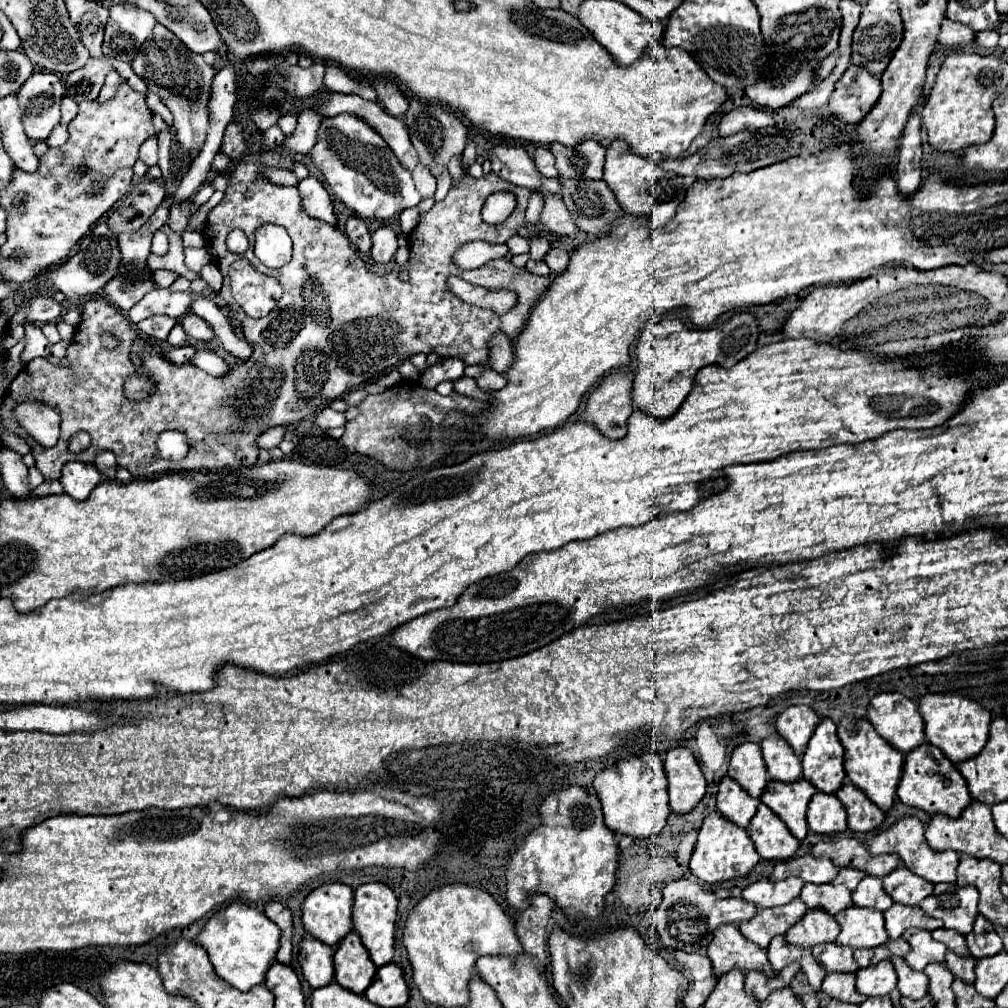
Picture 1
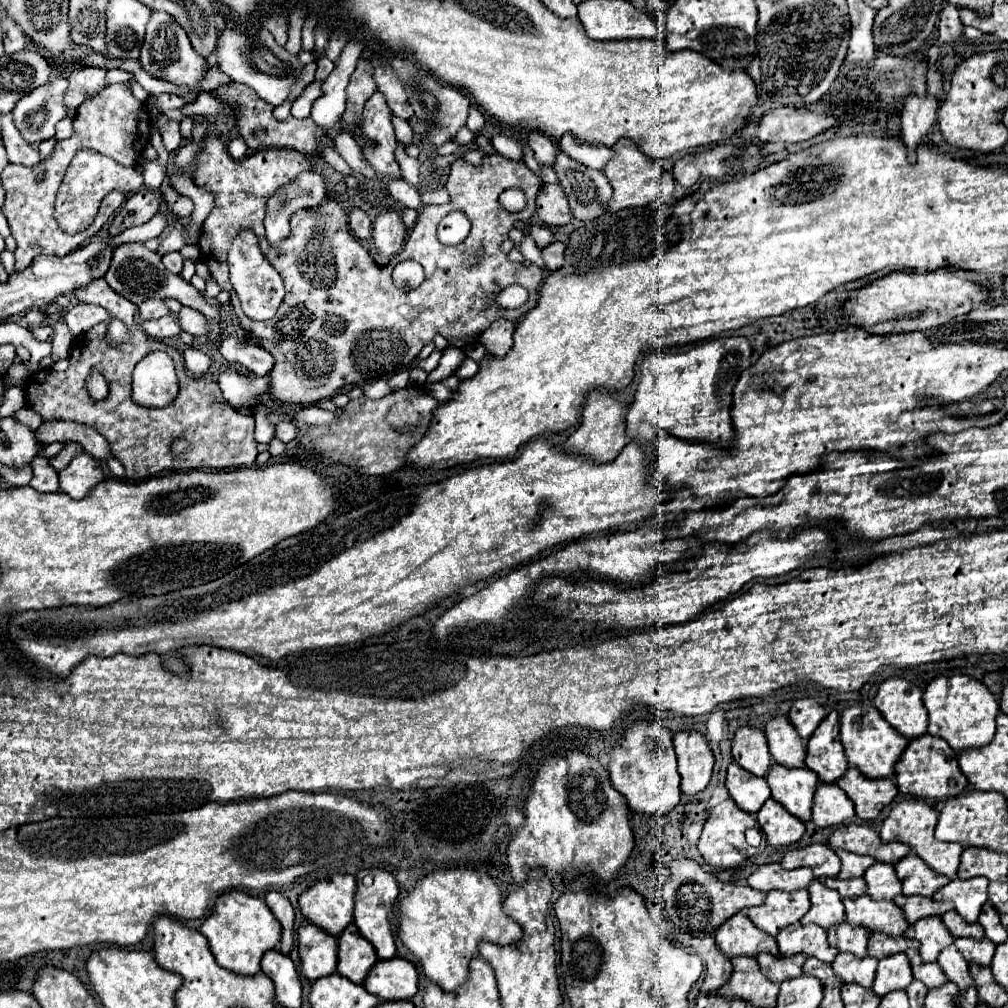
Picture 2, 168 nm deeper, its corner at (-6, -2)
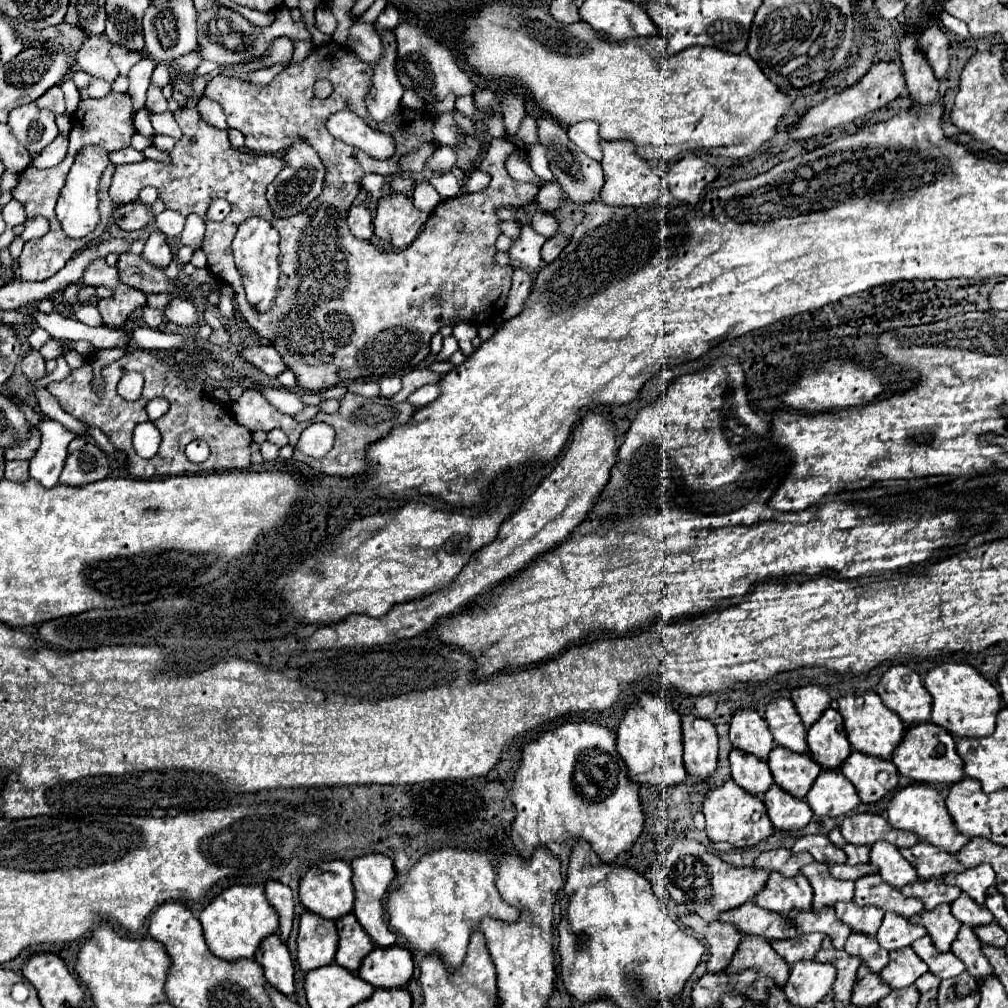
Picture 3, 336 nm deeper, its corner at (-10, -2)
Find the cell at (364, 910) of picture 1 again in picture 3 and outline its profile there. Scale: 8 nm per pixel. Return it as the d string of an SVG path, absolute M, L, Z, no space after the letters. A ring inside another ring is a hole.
M368 853L362 857L356 857L352 863L352 871L354 871L354 909L352 913L358 917L360 925L364 927L364 931L372 937L372 941L380 947L392 947L396 943L396 935L390 931L390 927L386 925L384 917L382 917L382 895L390 889L390 883L394 879L394 865L392 859L386 855L376 855L376 853Z

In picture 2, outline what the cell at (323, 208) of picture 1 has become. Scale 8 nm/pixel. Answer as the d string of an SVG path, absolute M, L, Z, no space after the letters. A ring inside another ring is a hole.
M306 171L296 177L294 183L288 183L278 189L268 201L268 213L264 219L266 239L270 245L278 245L290 235L290 215L296 209L318 207L328 199L326 183L320 173Z

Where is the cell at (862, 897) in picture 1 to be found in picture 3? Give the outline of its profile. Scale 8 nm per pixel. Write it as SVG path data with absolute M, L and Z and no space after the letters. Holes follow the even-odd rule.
M886 841L872 845L870 861L878 867L882 879L896 889L900 889L906 883L916 879L916 869L912 869L912 865L908 865L908 861L904 861L900 851L894 845L888 845Z

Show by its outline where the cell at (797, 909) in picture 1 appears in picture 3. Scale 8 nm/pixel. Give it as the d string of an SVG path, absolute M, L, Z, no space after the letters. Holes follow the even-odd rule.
M772 871L768 885L764 885L764 889L752 897L752 901L782 915L790 913L792 909L806 911L812 907L812 887L802 873L796 877L784 877L782 873Z

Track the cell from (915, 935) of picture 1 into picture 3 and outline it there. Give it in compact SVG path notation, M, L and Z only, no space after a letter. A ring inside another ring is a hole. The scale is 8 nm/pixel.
M940 905L932 911L922 911L918 917L918 923L922 923L928 929L928 935L932 937L936 949L948 951L952 941L958 935L960 921L956 921L950 913L950 905Z

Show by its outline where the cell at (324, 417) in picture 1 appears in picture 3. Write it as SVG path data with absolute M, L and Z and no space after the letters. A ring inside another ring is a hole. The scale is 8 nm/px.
M260 387L260 393L264 395L264 399L274 405L280 413L288 413L294 415L298 411L302 411L306 405L298 399L296 393L290 393L288 389L278 389L278 387Z

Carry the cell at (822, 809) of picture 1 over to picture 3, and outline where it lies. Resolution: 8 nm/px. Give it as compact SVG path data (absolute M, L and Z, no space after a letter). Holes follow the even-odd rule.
M824 769L806 795L810 809L816 815L844 815L860 805L856 787L842 775L840 769Z

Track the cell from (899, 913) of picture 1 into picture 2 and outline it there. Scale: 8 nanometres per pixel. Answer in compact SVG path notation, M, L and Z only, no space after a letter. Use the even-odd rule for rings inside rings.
M898 895L894 899L894 903L902 909L906 921L910 925L914 925L914 921L918 921L922 917L930 917L930 915L940 917L952 907L952 903L936 903L930 897L904 897L904 895Z

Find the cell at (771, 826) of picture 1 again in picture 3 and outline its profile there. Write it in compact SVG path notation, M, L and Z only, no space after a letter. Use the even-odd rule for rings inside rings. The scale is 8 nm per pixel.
M776 783L768 789L768 793L764 793L764 805L772 825L780 831L798 831L806 827L814 815L804 799L790 797L790 793L780 789Z

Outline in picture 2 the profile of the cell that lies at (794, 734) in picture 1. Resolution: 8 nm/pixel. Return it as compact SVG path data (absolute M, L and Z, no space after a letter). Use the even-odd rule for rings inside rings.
M800 699L792 705L788 719L790 723L796 727L796 731L800 733L802 741L806 743L810 739L810 735L814 733L814 729L820 725L820 721L826 717L824 709L814 701L814 699Z

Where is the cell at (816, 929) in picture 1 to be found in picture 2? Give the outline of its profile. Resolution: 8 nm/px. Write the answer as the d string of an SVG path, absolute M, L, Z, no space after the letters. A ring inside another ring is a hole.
M816 879L810 883L808 887L810 893L810 901L812 907L810 911L800 919L802 925L806 923L816 923L822 929L830 929L830 927L838 927L846 917L844 917L844 905L840 895L834 889L828 889L824 885L820 885Z

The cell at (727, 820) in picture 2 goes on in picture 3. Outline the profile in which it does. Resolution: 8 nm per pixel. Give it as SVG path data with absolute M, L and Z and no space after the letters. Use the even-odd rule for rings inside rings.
M732 779L726 781L724 785L716 787L702 803L702 813L706 817L706 833L708 837L714 841L714 843L720 843L720 841L726 841L734 847L750 847L750 845L756 845L758 841L766 839L774 827L772 827L772 821L768 819L768 813L764 809L764 803L760 797L756 795L750 795L748 791L740 789L740 785L736 785ZM754 813L760 813L760 819L754 823L752 821L752 815Z

